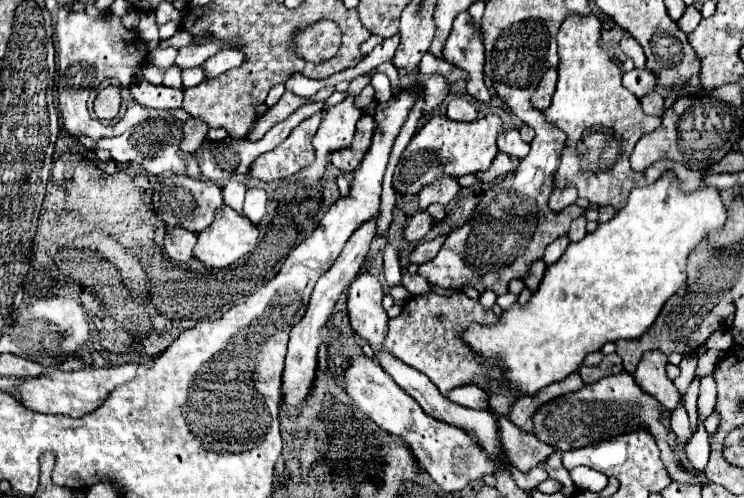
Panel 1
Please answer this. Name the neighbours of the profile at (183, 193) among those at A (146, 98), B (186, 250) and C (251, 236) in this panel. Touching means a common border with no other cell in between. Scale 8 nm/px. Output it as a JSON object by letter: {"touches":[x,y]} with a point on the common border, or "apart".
{"A":"apart","B":{"touches":[183,227]},"C":{"touches":[212,220]}}

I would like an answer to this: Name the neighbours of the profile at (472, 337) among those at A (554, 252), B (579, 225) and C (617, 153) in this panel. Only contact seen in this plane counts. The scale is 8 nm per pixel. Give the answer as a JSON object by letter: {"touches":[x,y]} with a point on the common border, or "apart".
{"A":{"touches":[560,256]},"B":{"touches":[580,238]},"C":{"touches":[655,181]}}

